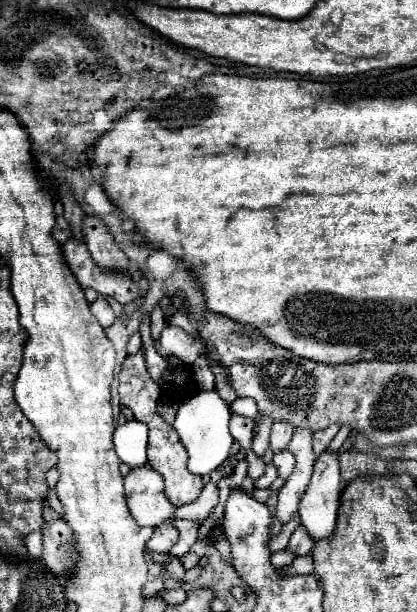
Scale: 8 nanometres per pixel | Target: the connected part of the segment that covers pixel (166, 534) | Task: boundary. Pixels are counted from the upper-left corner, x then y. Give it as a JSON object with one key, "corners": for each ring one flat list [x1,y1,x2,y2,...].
{"corners":[[172,520,156,526,154,536,146,542,146,548,156,554,168,554,170,548,178,542,178,530,172,526]]}

